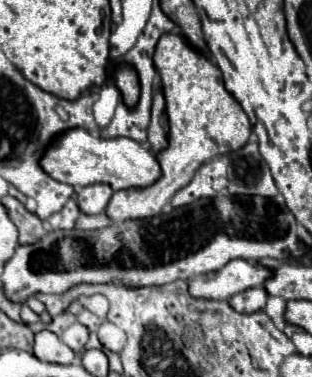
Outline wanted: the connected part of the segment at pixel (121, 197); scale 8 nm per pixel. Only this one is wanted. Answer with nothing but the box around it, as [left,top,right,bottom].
[105,33,251,221]

